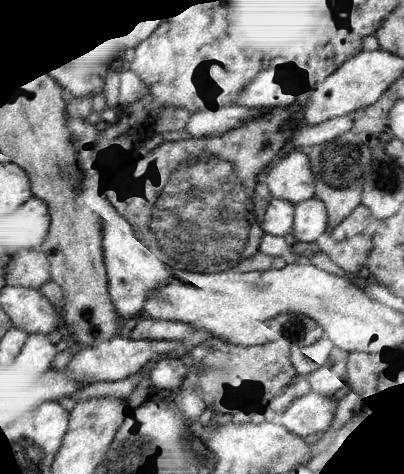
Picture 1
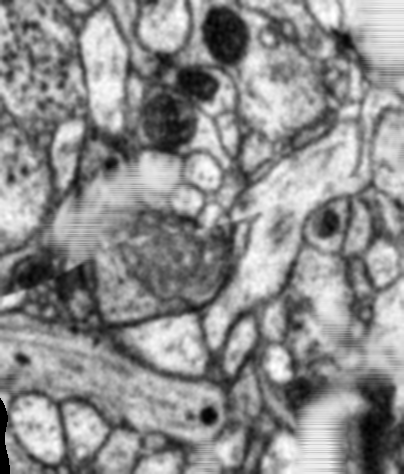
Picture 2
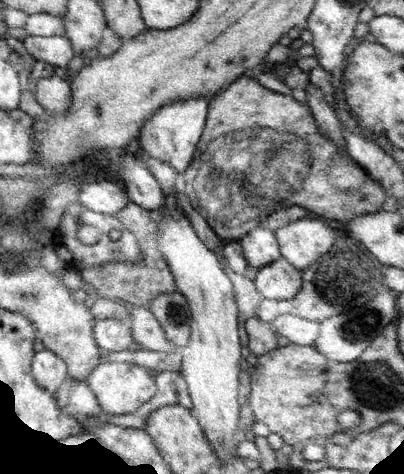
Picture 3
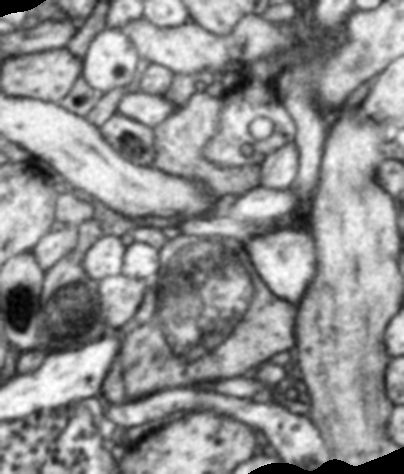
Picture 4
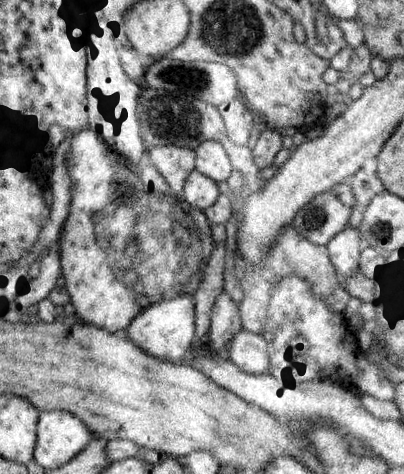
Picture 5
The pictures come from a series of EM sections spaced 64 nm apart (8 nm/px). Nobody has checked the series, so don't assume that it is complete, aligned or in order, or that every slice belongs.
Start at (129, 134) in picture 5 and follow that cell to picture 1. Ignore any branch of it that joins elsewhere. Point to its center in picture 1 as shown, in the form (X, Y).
(362, 82)

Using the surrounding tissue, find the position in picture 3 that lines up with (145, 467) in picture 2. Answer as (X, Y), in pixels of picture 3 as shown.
(92, 26)

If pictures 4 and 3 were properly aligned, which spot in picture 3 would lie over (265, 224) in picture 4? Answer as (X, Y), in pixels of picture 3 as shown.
(161, 177)

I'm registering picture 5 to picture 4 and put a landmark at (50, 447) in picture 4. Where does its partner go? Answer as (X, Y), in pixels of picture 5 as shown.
(51, 59)

